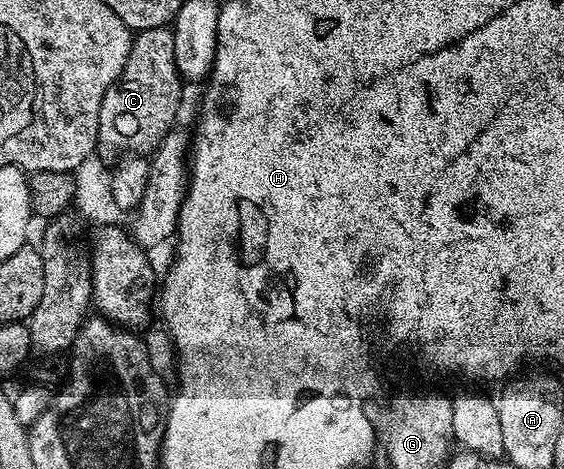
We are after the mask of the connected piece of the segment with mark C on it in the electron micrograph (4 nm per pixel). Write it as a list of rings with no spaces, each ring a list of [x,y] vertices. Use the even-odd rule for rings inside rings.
[[[156,27],[134,34],[131,53],[123,73],[107,89],[103,105],[99,105],[99,133],[97,134],[96,154],[105,161],[116,161],[126,155],[148,156],[157,150],[163,137],[174,130],[177,110],[181,107],[181,86],[183,80],[175,65],[175,37],[169,27]]]

